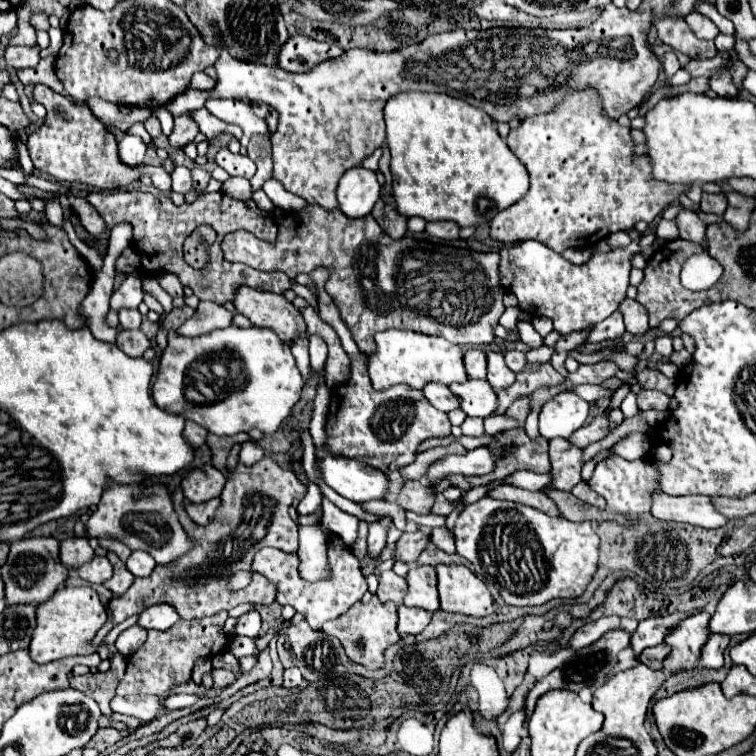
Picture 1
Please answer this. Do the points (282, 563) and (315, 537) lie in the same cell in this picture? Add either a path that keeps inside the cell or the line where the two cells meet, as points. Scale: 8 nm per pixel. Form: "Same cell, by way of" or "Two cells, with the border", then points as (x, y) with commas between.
Two cells, with the border (297, 553), (301, 562), (300, 572), (306, 580), (314, 583), (319, 579), (327, 577), (329, 575), (327, 565), (327, 541), (329, 540), (329, 534)

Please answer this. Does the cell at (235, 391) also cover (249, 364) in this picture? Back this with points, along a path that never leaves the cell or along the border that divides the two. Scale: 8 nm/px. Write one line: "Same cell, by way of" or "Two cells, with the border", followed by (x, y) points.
Same cell, by way of (238, 395), (254, 390)

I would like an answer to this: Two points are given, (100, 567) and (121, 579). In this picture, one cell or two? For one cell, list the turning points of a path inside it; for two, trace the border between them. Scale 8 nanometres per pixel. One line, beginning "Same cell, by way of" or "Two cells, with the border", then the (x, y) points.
Two cells, with the border (103, 584), (106, 580), (109, 580), (111, 578), (111, 575), (113, 574), (113, 566), (112, 563), (108, 560), (107, 556)

